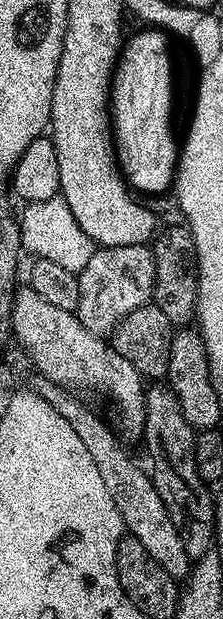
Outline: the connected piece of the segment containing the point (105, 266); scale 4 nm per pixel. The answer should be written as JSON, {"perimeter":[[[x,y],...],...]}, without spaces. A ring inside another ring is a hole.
{"perimeter":[[[149,244],[95,248],[92,259],[88,259],[88,267],[77,274],[79,299],[76,312],[80,323],[97,337],[113,334],[114,328],[127,315],[151,300],[155,275],[154,251]]]}

